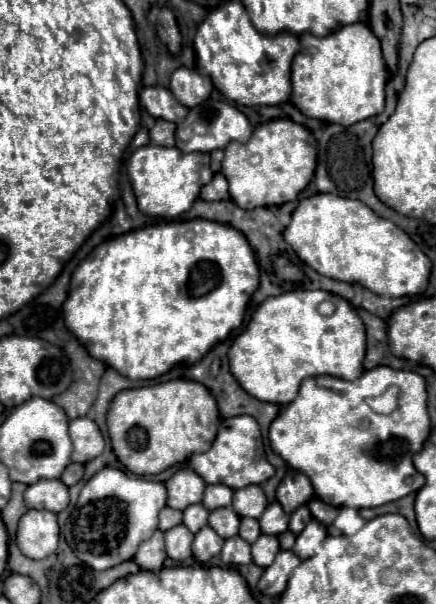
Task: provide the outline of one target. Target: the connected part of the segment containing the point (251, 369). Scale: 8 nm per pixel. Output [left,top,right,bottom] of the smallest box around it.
[228,290,366,406]

